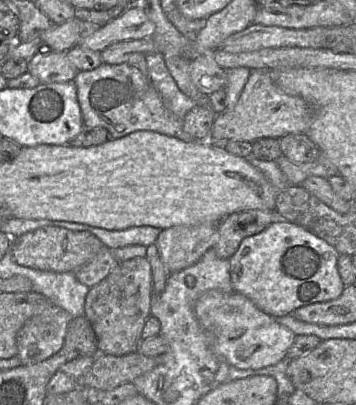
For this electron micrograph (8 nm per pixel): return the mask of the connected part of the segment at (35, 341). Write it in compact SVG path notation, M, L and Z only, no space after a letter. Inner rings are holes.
M51 305L28 319L17 334L17 356L22 366L40 363L63 346L72 316L63 308Z

